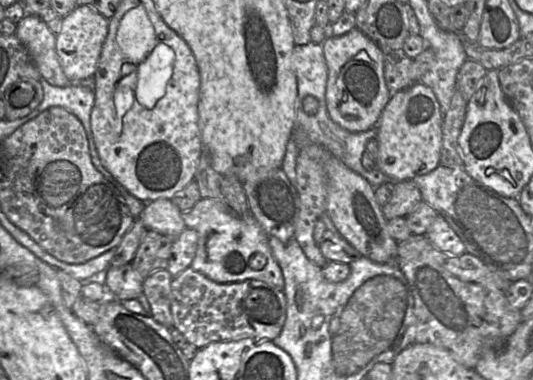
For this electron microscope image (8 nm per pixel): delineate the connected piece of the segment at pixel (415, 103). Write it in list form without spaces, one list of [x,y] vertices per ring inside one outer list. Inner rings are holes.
[[[415,82],[408,88],[392,93],[376,126],[379,146],[377,167],[397,181],[412,180],[440,165],[443,119],[434,92]]]

